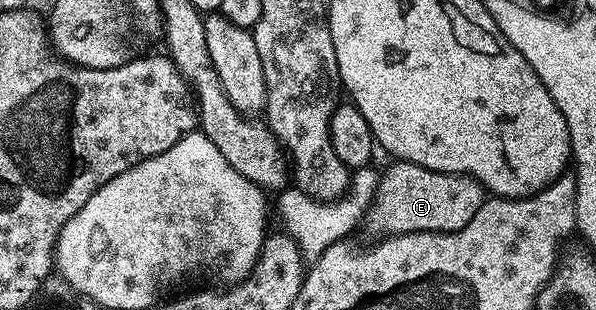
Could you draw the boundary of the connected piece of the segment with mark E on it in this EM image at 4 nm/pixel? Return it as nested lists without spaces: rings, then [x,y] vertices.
[[[392,162],[388,173],[377,185],[377,191],[370,210],[370,216],[376,219],[376,224],[388,234],[402,232],[457,232],[478,214],[478,210],[486,199],[486,189],[483,184],[472,176],[460,176],[456,172],[435,172],[426,170],[426,166]]]

